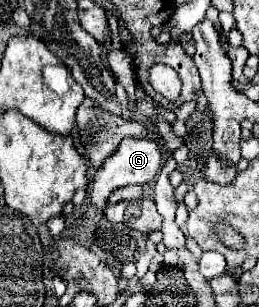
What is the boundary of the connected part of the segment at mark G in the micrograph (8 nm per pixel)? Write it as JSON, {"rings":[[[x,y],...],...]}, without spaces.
{"rings":[[[125,138],[115,154],[103,162],[103,166],[93,174],[89,184],[89,206],[103,212],[107,208],[109,196],[113,190],[129,186],[129,184],[147,184],[157,178],[161,168],[161,148],[153,140],[135,140]]]}

